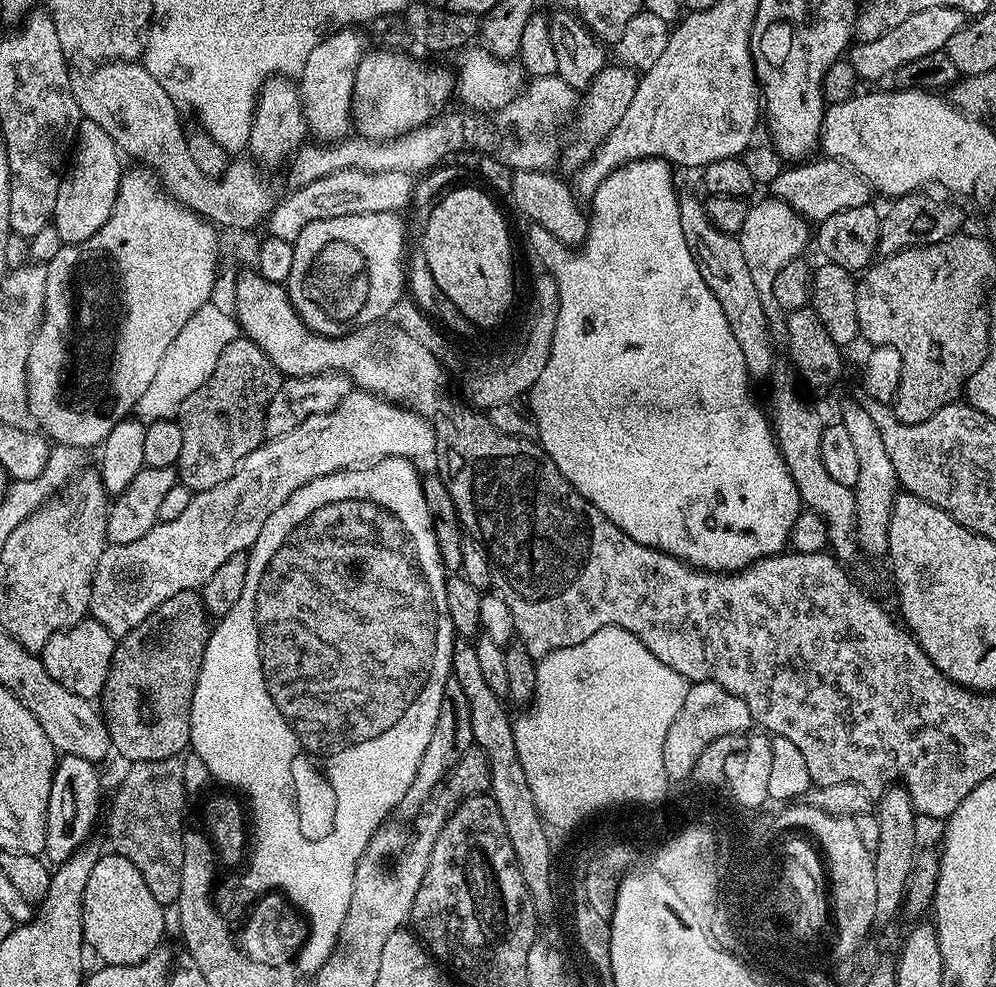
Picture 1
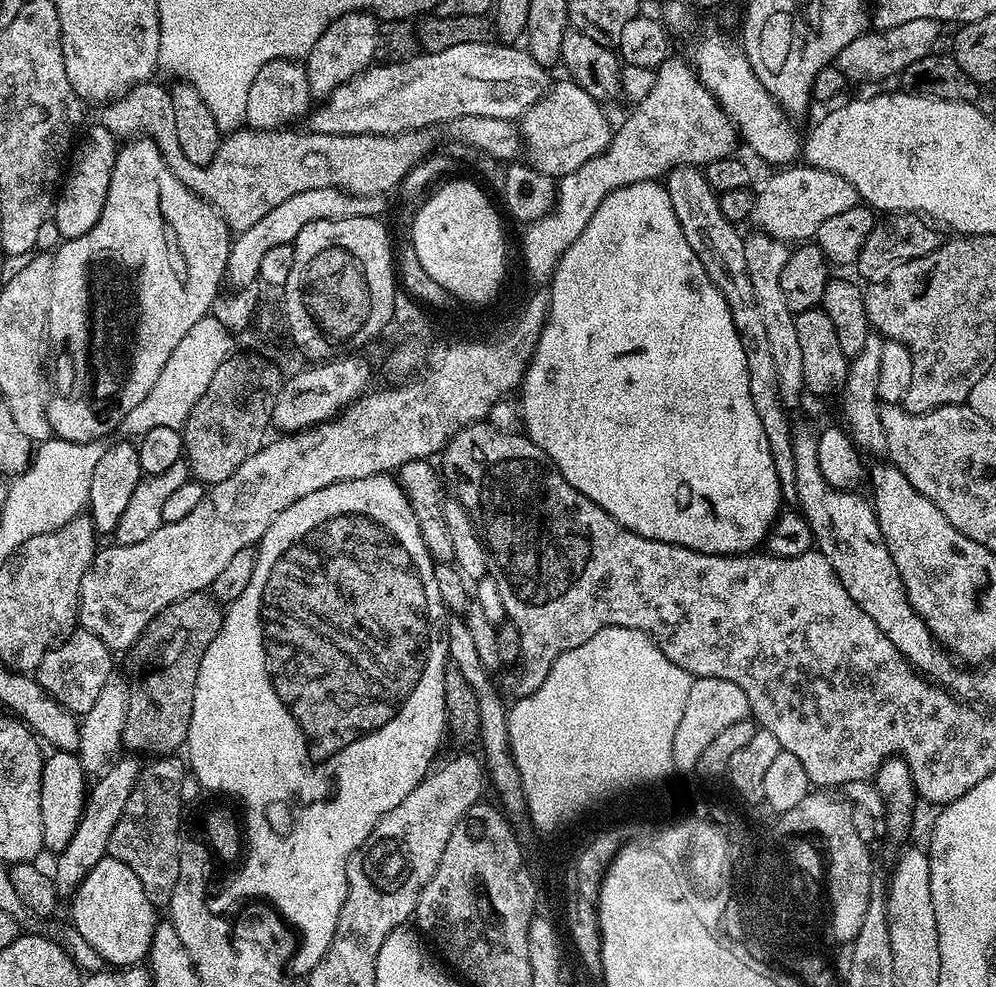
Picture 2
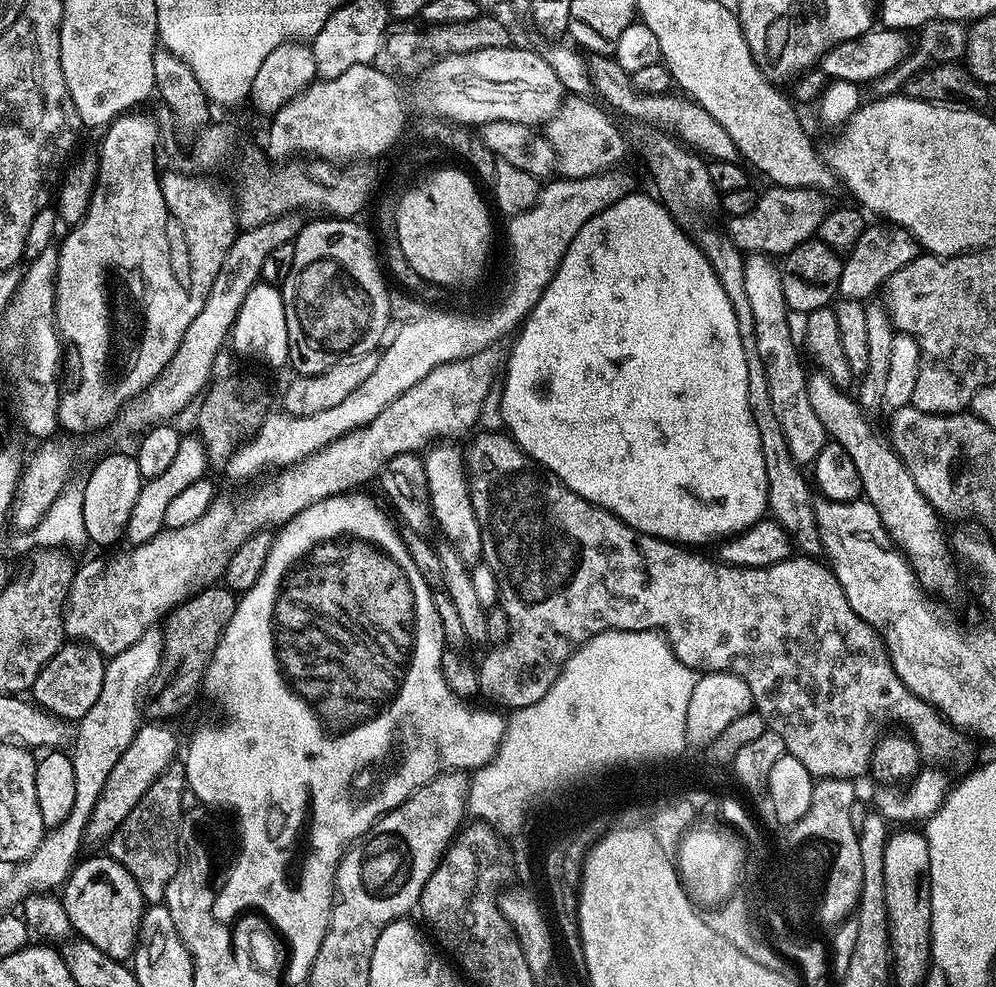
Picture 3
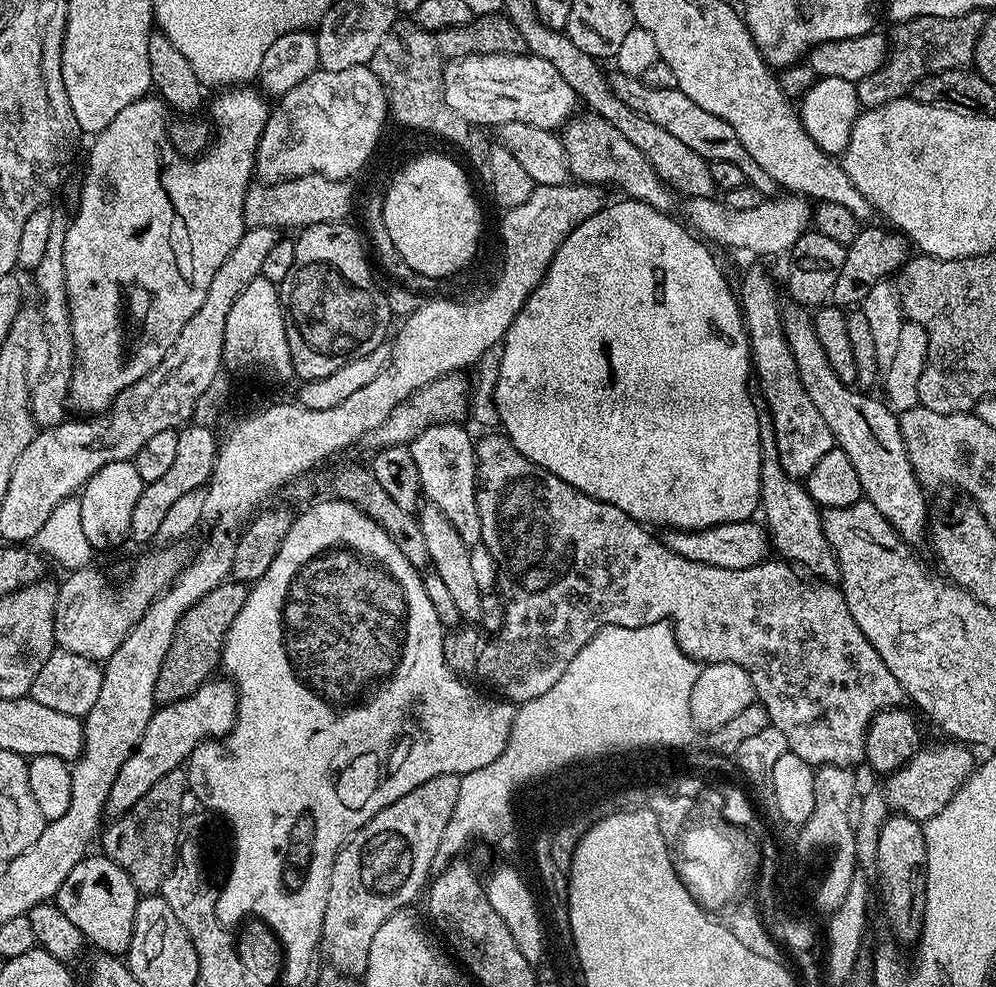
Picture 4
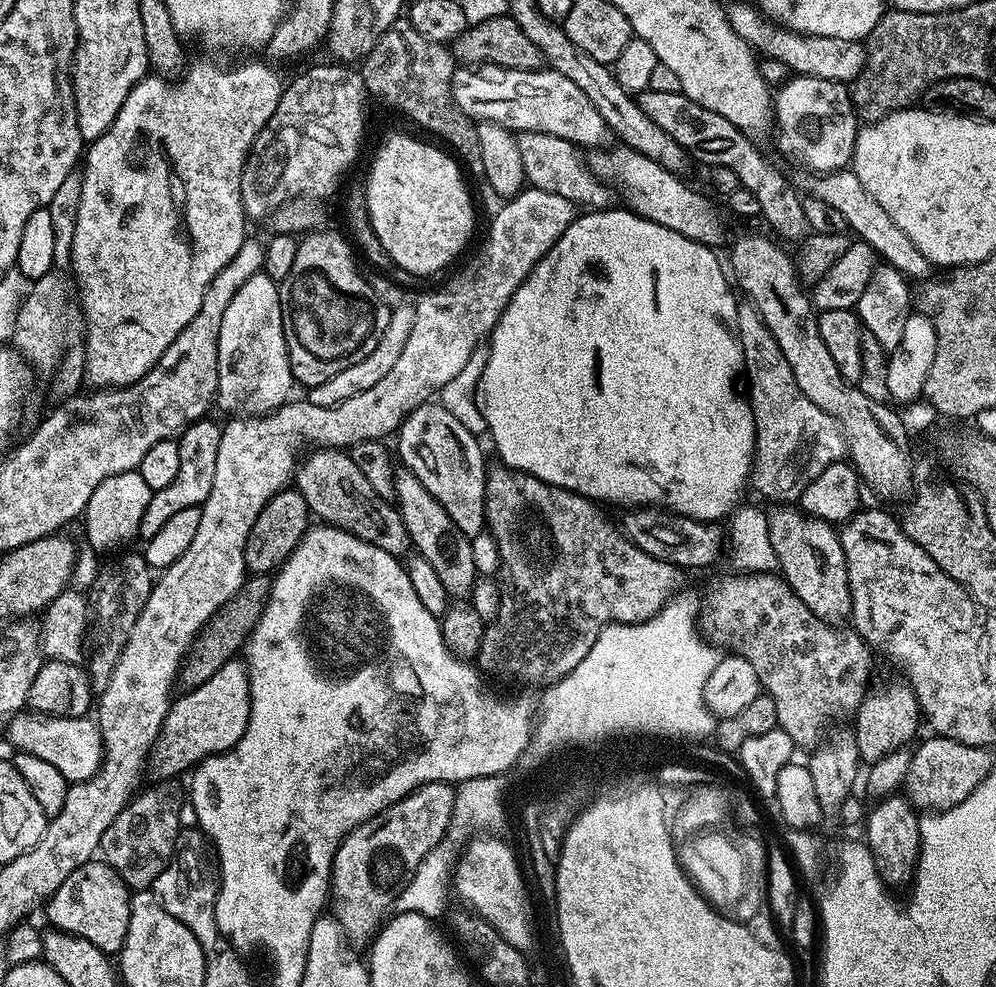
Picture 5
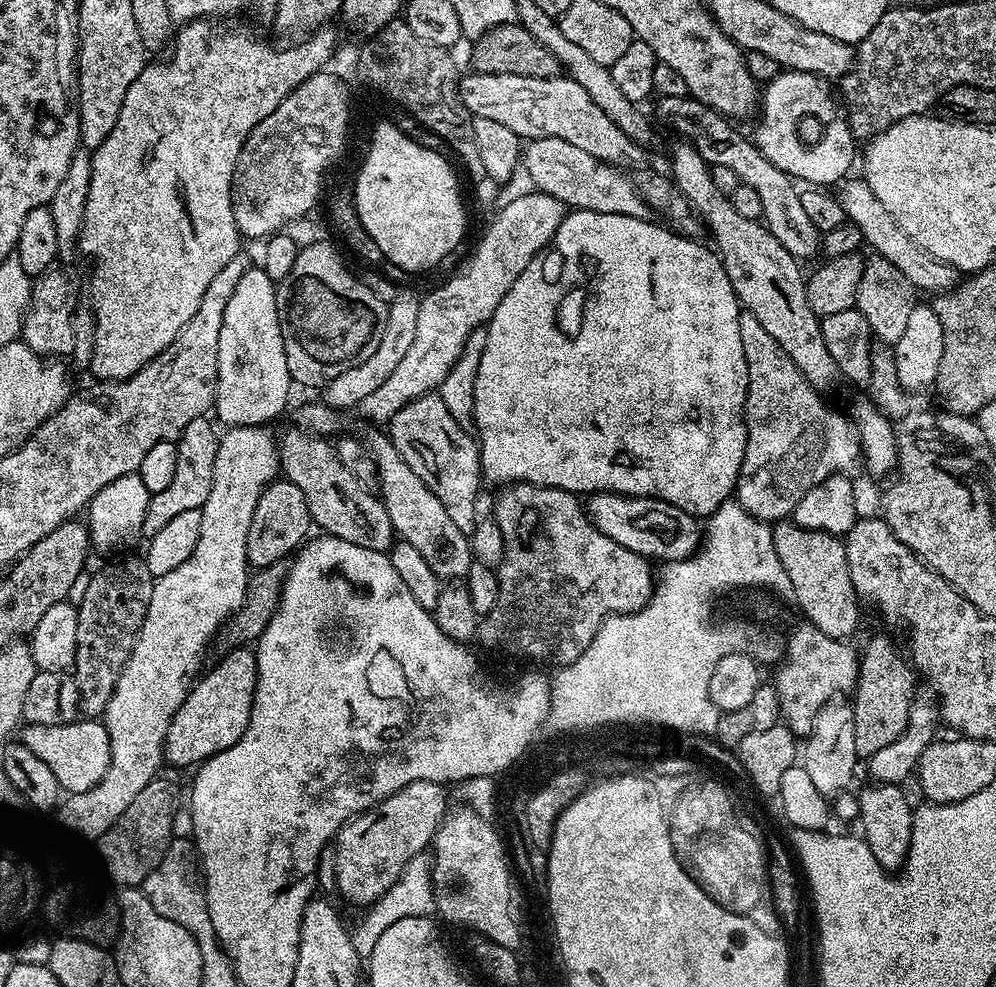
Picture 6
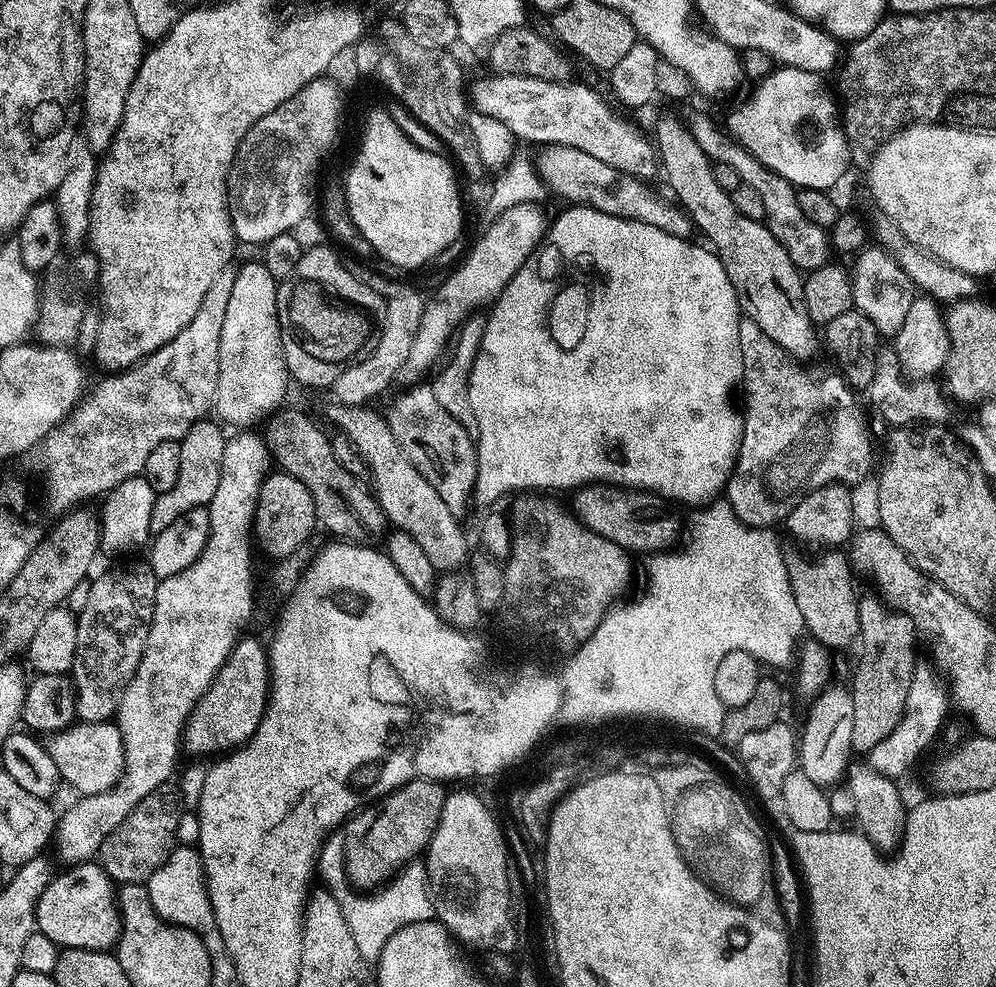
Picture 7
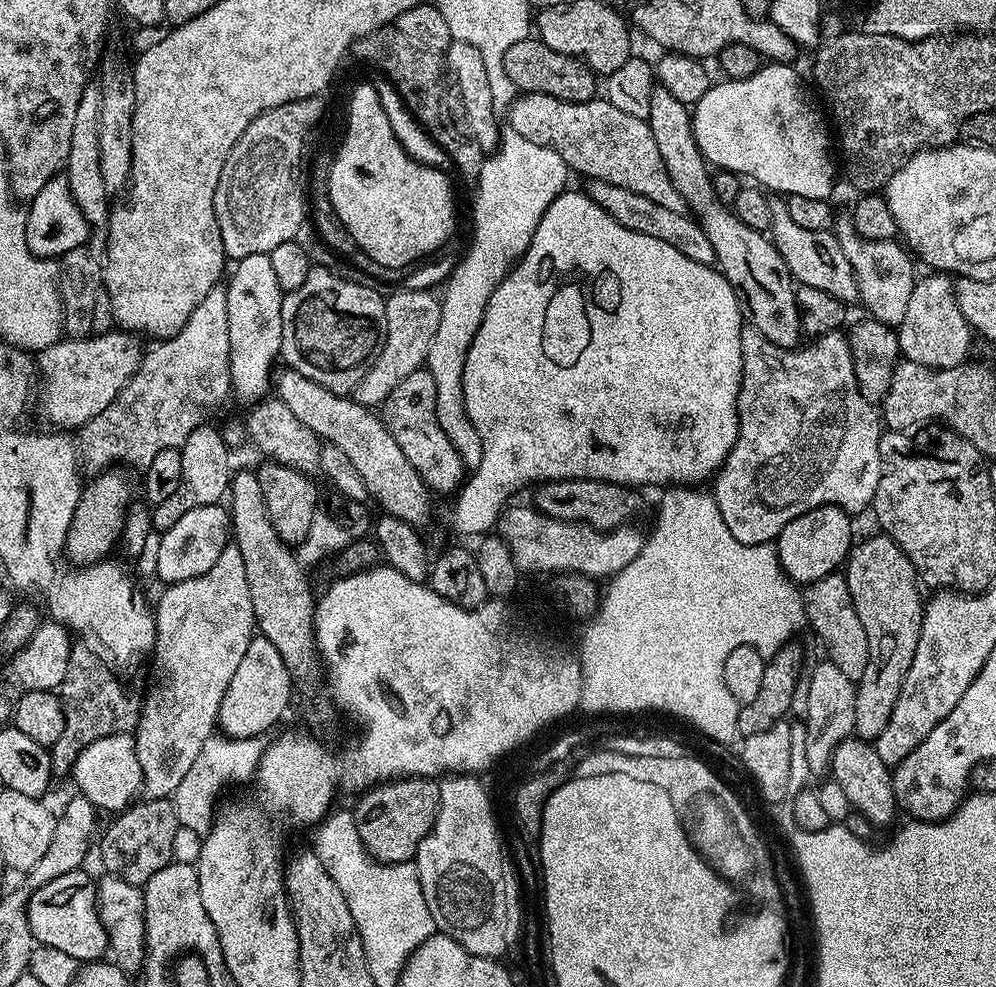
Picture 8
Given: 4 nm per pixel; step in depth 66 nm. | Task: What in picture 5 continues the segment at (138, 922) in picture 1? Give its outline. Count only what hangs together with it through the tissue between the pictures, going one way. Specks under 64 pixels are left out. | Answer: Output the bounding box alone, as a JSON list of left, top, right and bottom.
[46,858,132,954]

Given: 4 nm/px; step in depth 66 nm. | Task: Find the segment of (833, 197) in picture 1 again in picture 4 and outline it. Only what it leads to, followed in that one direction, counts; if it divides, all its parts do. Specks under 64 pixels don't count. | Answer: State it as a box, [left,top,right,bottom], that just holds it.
[683,194,814,256]

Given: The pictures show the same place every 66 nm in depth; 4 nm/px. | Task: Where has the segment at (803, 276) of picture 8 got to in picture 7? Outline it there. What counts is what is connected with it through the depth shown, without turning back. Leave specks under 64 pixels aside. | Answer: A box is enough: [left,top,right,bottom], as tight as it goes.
[690,116,834,273]

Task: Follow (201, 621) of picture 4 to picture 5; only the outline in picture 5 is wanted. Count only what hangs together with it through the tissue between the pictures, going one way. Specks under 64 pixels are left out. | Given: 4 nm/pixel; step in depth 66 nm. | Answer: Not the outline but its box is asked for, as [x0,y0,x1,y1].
[182,575,270,688]

